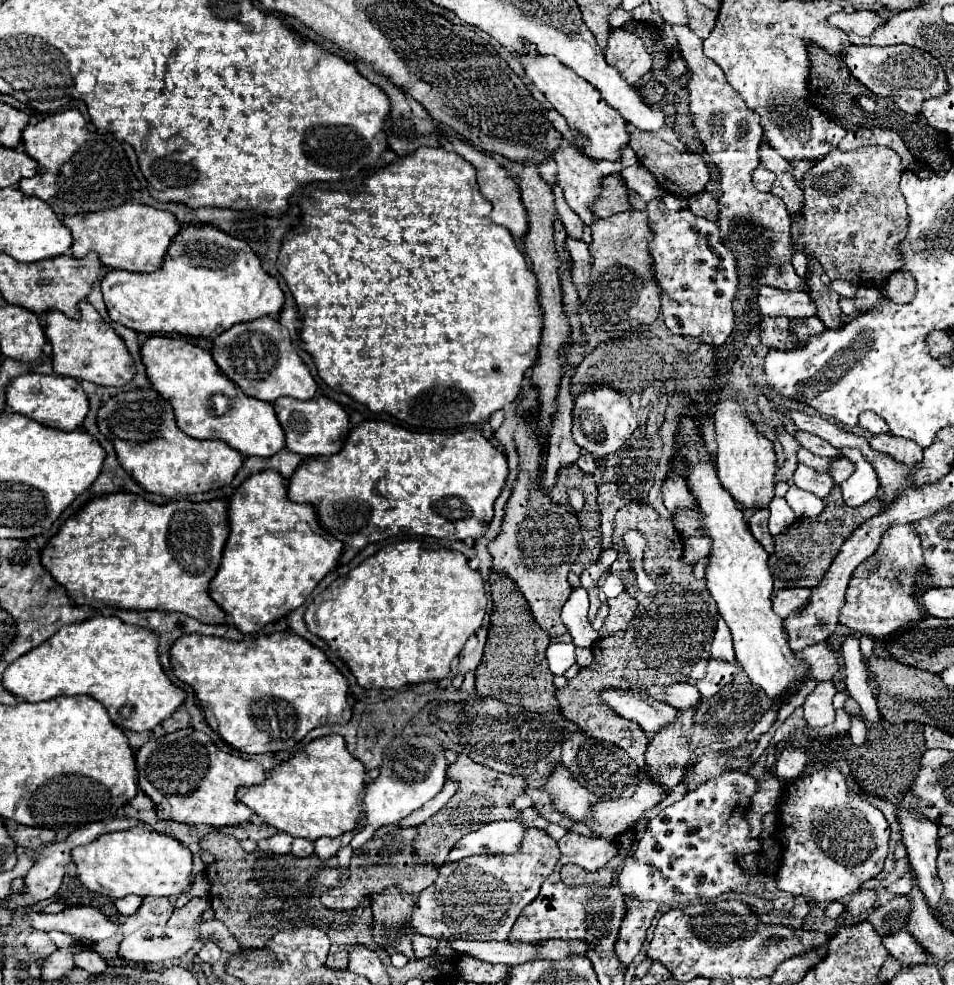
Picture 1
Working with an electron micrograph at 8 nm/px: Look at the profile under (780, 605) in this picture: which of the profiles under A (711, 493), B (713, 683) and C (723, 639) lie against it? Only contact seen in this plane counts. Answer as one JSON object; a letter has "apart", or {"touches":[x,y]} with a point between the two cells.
{"A":{"touches":[772,607]},"B":"apart","C":"apart"}

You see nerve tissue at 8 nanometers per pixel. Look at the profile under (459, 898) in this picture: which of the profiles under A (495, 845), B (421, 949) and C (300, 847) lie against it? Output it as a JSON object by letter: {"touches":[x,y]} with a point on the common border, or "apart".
{"A":{"touches":[508,854]},"B":{"touches":[428,936]},"C":"apart"}

